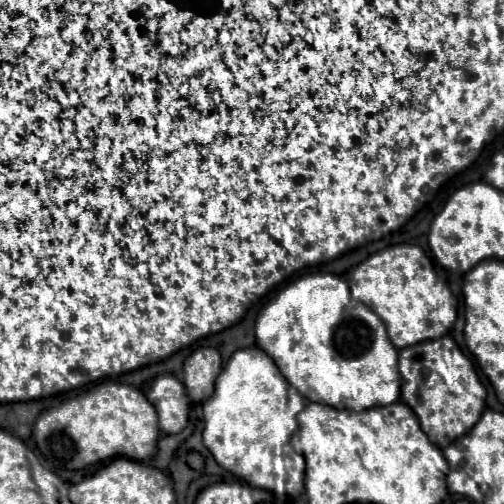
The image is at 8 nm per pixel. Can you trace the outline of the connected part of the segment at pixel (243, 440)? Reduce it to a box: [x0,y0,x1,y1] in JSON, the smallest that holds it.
[202,347,306,499]

